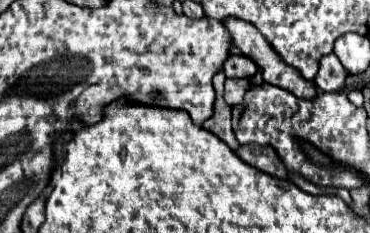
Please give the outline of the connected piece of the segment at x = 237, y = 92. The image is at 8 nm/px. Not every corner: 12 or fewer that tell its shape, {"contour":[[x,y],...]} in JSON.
{"contour":[[228,79],[224,101],[234,107],[242,103],[248,79]]}

